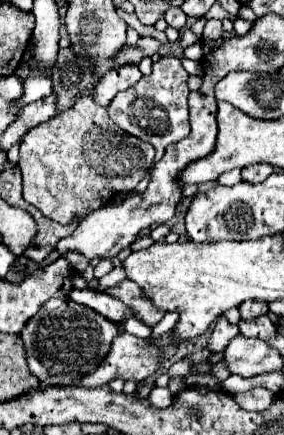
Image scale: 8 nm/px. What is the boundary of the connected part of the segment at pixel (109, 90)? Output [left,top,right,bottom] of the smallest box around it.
[97,63,143,107]

